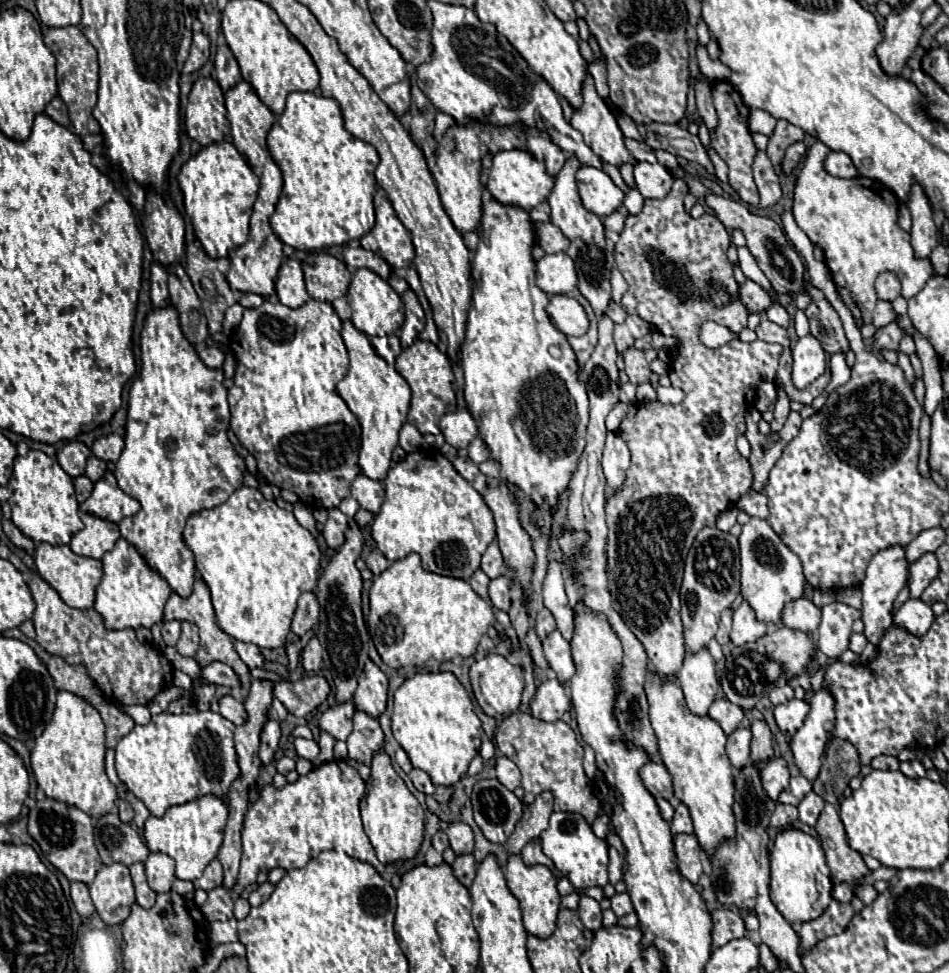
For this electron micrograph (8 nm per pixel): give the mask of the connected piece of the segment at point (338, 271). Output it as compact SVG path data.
M307 253L303 259L303 273L307 293L319 301L343 297L351 281L347 265L329 253Z

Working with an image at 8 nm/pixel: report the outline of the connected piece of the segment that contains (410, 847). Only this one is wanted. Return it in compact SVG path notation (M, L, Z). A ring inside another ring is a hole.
M377 753L371 763L371 779L367 781L367 793L361 801L361 819L365 833L383 865L395 861L413 859L423 843L425 813L405 781L395 773L387 753Z

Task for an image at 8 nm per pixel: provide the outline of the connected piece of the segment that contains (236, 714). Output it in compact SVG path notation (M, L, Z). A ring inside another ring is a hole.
M223 697L223 699L219 701L219 707L221 707L219 713L221 713L225 719L229 719L231 723L243 725L243 721L247 721L247 711L245 711L245 707L243 707L239 701L235 701L233 697Z

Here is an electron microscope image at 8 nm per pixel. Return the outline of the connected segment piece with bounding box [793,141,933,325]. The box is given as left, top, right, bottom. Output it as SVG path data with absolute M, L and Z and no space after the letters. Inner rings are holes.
M815 141L809 147L801 175L795 183L793 217L811 239L811 243L819 245L825 251L825 263L837 285L839 297L851 309L855 321L863 325L871 323L871 313L875 309L873 283L879 273L888 270L898 273L898 277L903 276L901 294L906 299L911 299L929 281L933 267L929 259L915 257L911 235L897 223L899 201L891 193L891 189L867 177L831 177L823 169L823 155L827 153L829 147L821 141Z

